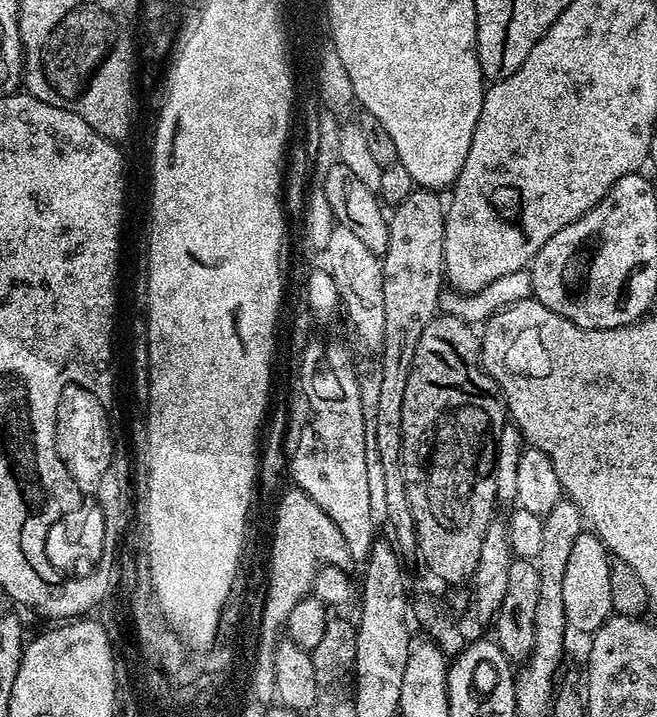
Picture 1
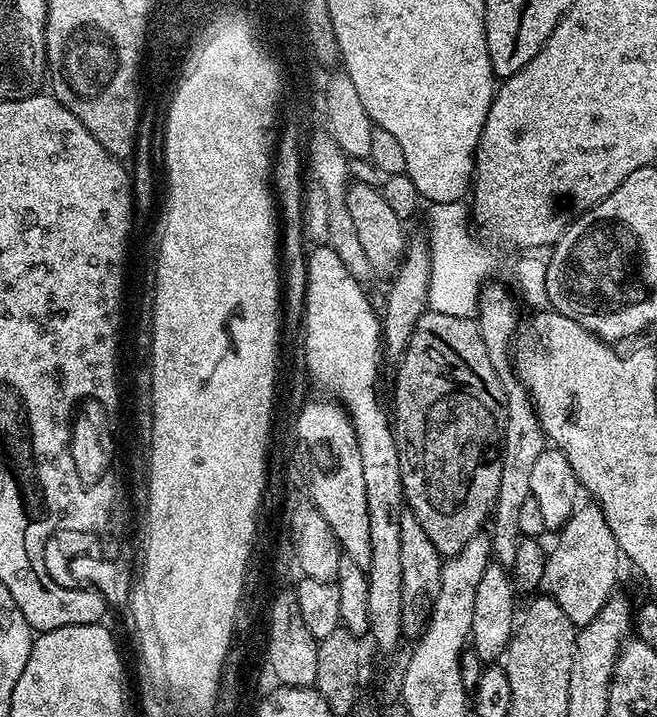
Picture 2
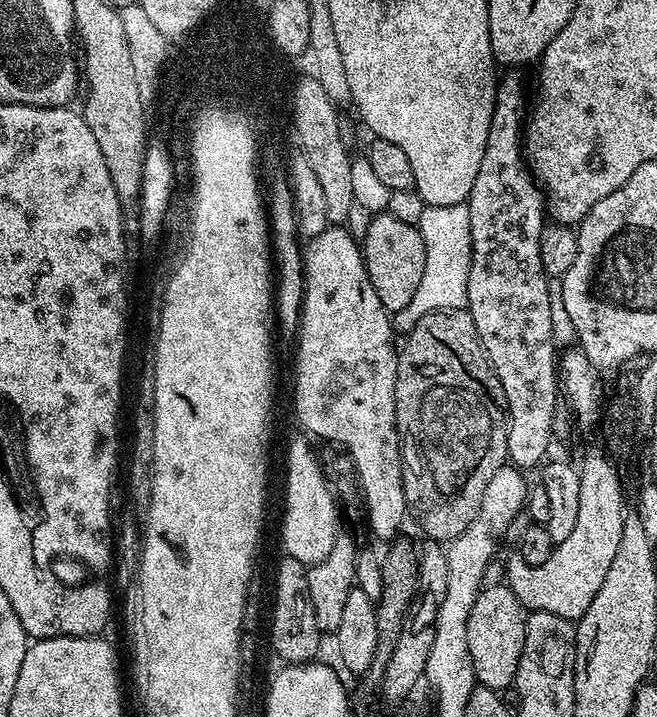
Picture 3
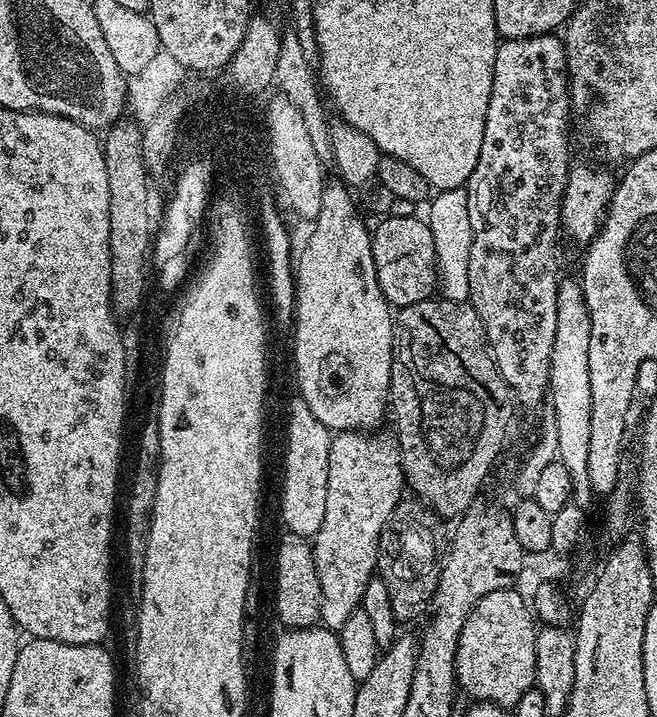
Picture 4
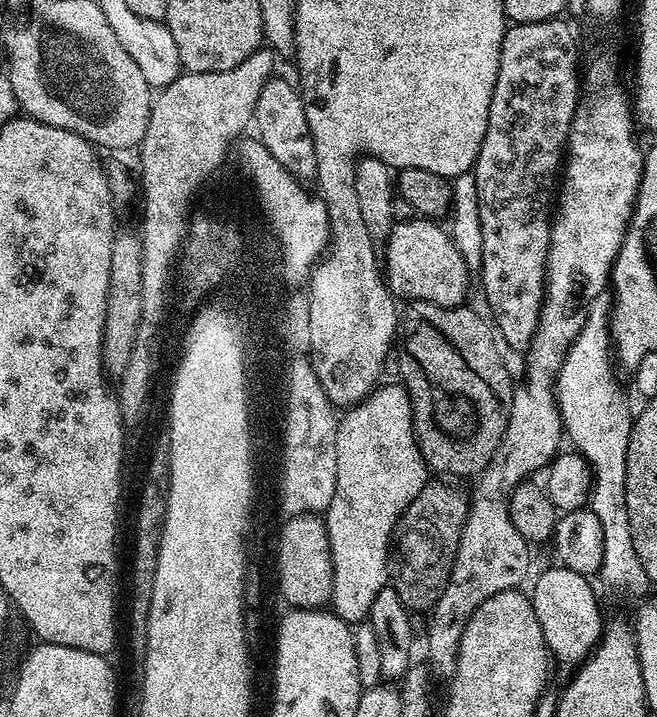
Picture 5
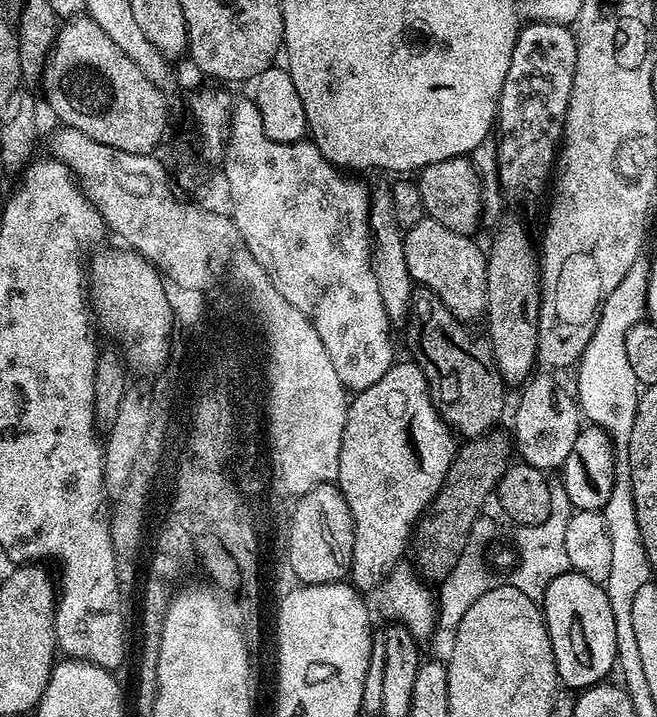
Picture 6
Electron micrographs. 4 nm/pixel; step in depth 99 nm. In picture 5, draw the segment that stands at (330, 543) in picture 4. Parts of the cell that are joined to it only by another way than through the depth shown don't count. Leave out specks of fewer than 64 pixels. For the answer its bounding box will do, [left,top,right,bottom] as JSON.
[327,383,430,626]

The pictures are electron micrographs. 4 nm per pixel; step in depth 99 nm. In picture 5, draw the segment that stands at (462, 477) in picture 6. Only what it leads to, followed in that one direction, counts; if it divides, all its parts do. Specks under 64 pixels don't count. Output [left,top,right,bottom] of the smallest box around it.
[390,480,469,612]

